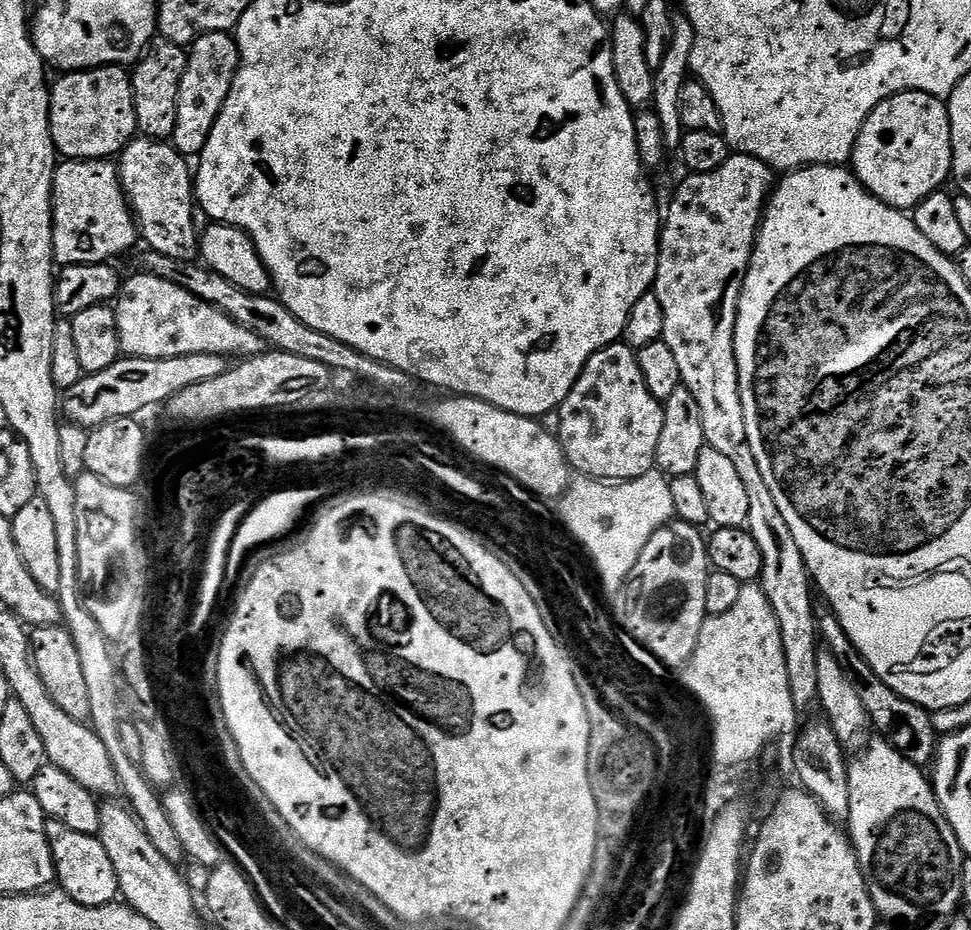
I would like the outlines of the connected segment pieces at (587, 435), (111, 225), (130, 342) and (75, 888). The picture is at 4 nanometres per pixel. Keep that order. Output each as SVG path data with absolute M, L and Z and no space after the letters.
M623 342L598 350L560 403L558 439L564 457L579 475L589 480L637 480L656 468L664 406L650 394L636 353L637 349Z
M65 159L57 163L52 179L52 254L57 265L106 264L115 261L115 256L123 252L131 253L137 247L136 240L138 244L136 218L132 215L124 187L120 185L120 169L111 159Z
M136 272L120 286L114 307L118 318L120 350L125 357L182 358L190 354L214 354L225 358L259 356L266 345L254 330L238 326L234 318L222 314L210 302L202 302L190 290L166 282L166 278L154 278L145 272Z
M48 820L46 838L50 842L50 854L54 858L56 878L64 893L74 898L74 902L91 908L117 903L120 896L118 874L114 874L110 854L106 854L99 836L81 834L79 830L70 830L70 826L62 826L62 822Z

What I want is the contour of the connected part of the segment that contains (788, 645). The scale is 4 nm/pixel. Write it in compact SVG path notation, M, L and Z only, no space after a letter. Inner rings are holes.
M732 154L726 162L722 162L722 166L718 166L718 170L710 170L710 174L694 172L685 177L672 196L672 205L666 208L660 229L660 253L654 291L658 294L658 302L662 302L662 314L666 314L663 339L678 361L681 385L690 390L690 394L694 394L694 399L698 401L705 445L726 454L726 458L734 462L738 475L746 485L746 495L750 498L746 527L754 542L758 542L758 550L762 550L762 574L758 583L774 610L774 616L778 618L778 628L782 630L782 650L786 654L790 698L794 698L797 713L804 714L811 704L815 705L819 701L818 654L822 641L818 635L818 611L812 605L814 588L810 583L808 567L802 558L802 550L798 550L798 542L794 542L794 534L790 534L790 526L786 526L786 518L782 518L778 502L774 502L774 494L770 494L770 486L766 486L762 470L758 470L754 450L750 450L750 442L746 438L746 418L742 418L742 394L734 350L740 291L752 261L752 251L756 248L764 209L774 191L774 169L756 156Z

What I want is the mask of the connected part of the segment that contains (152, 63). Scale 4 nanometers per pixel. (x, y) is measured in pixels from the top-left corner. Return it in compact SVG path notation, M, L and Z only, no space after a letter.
M163 38L153 39L144 55L135 61L130 75L136 126L141 137L167 141L174 134L174 126L178 122L178 90L187 65L187 51Z

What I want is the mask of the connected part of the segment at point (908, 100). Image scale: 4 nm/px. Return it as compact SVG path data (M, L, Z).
M900 92L886 98L866 118L852 151L850 168L861 186L886 206L901 210L916 208L922 198L941 191L952 174L952 127L947 103L925 92Z

